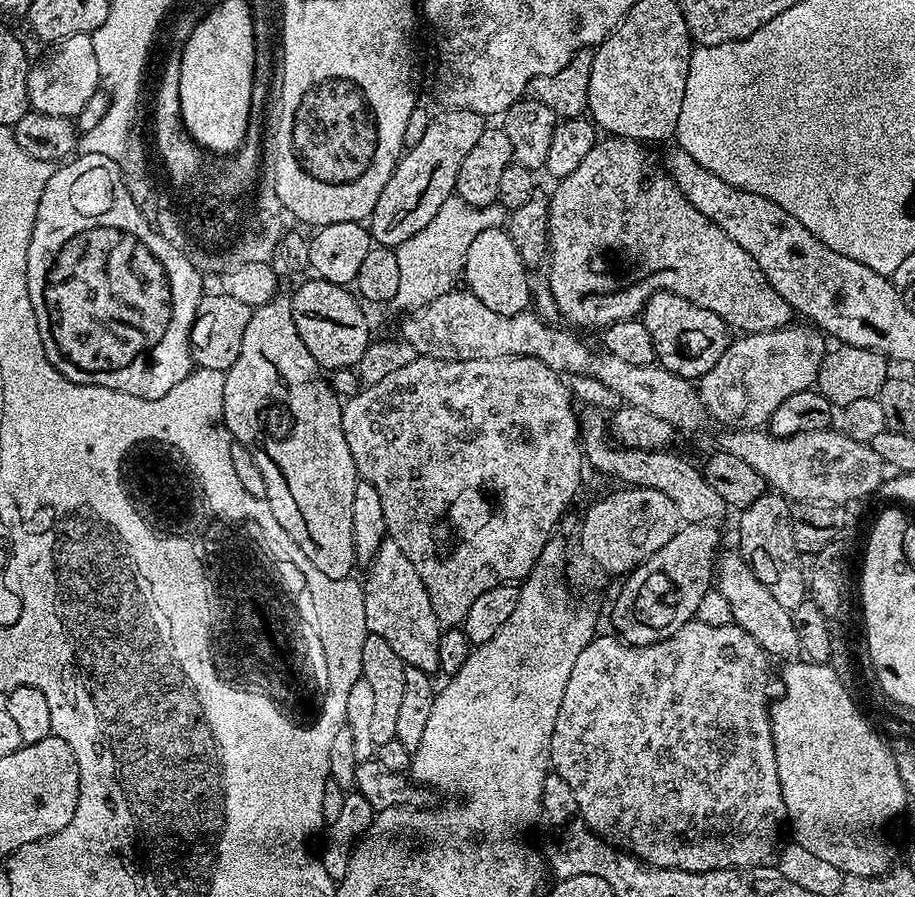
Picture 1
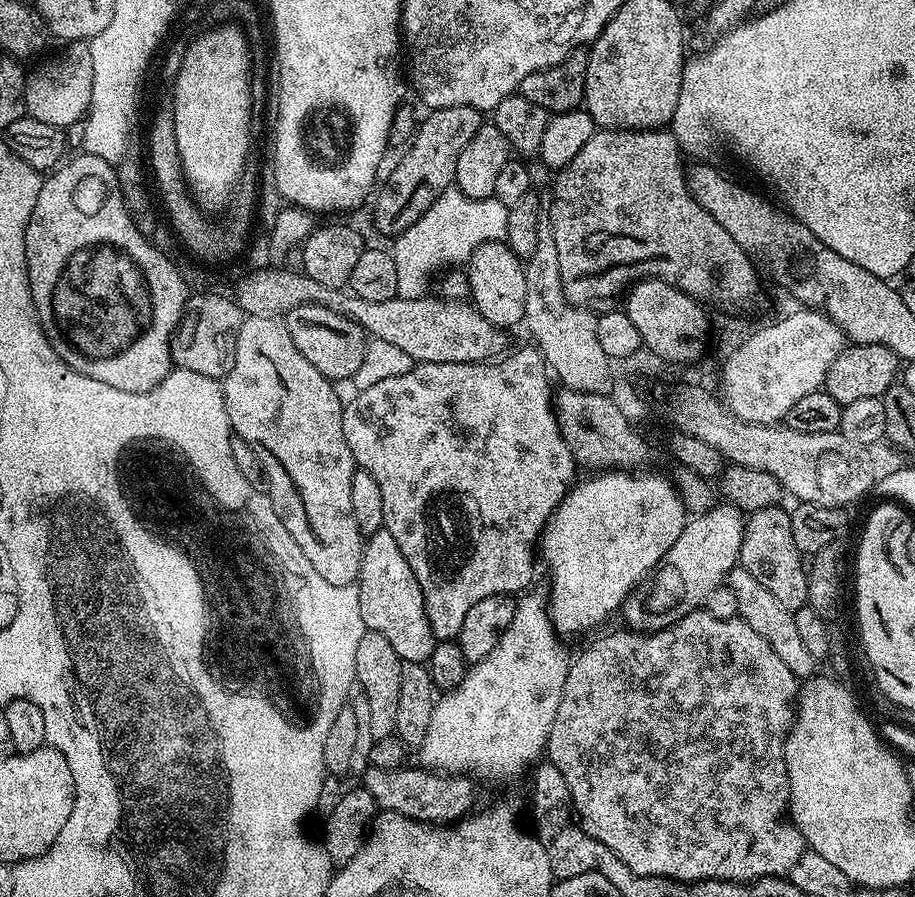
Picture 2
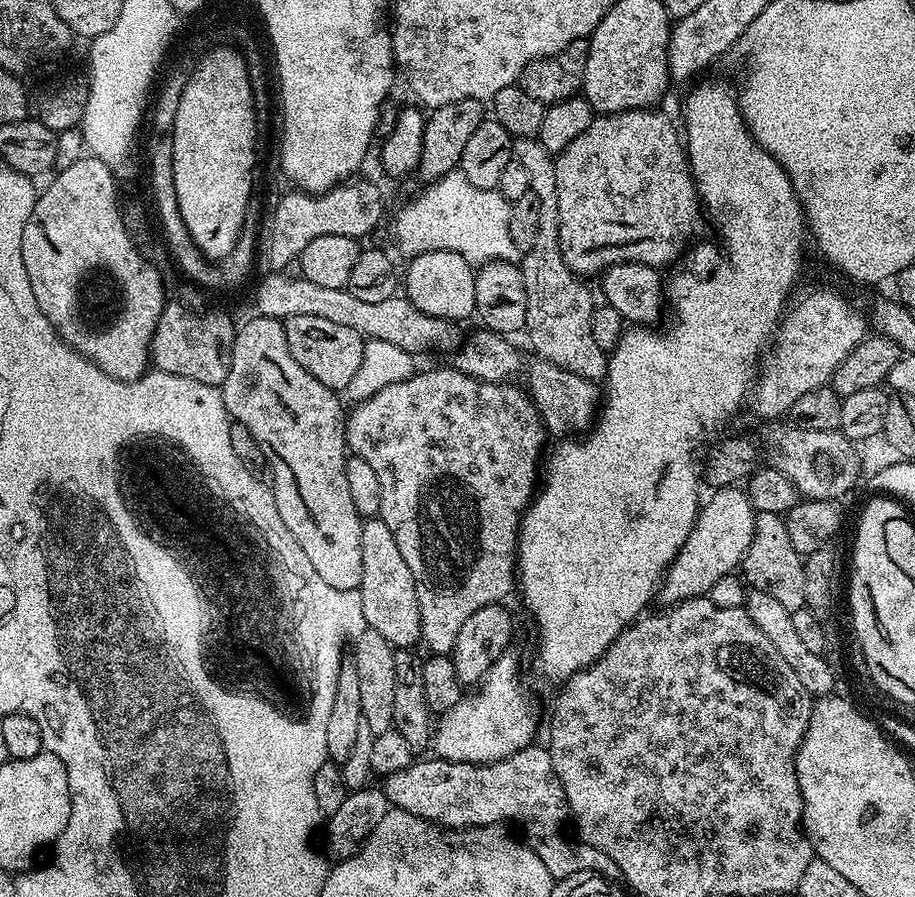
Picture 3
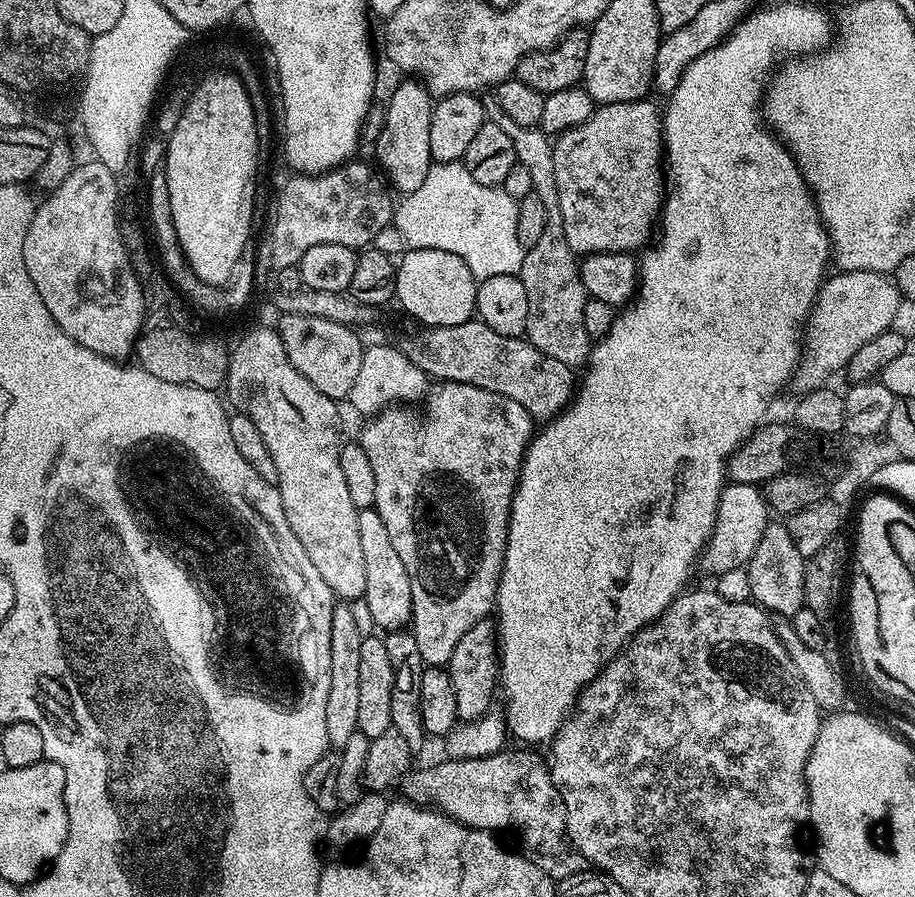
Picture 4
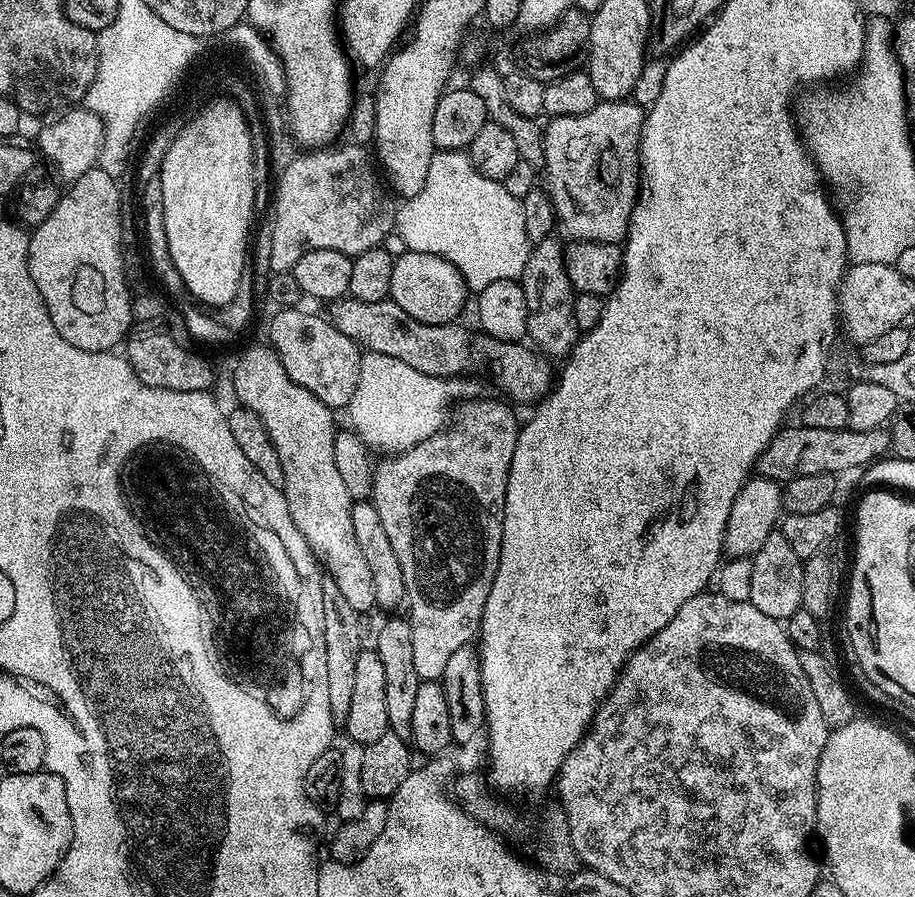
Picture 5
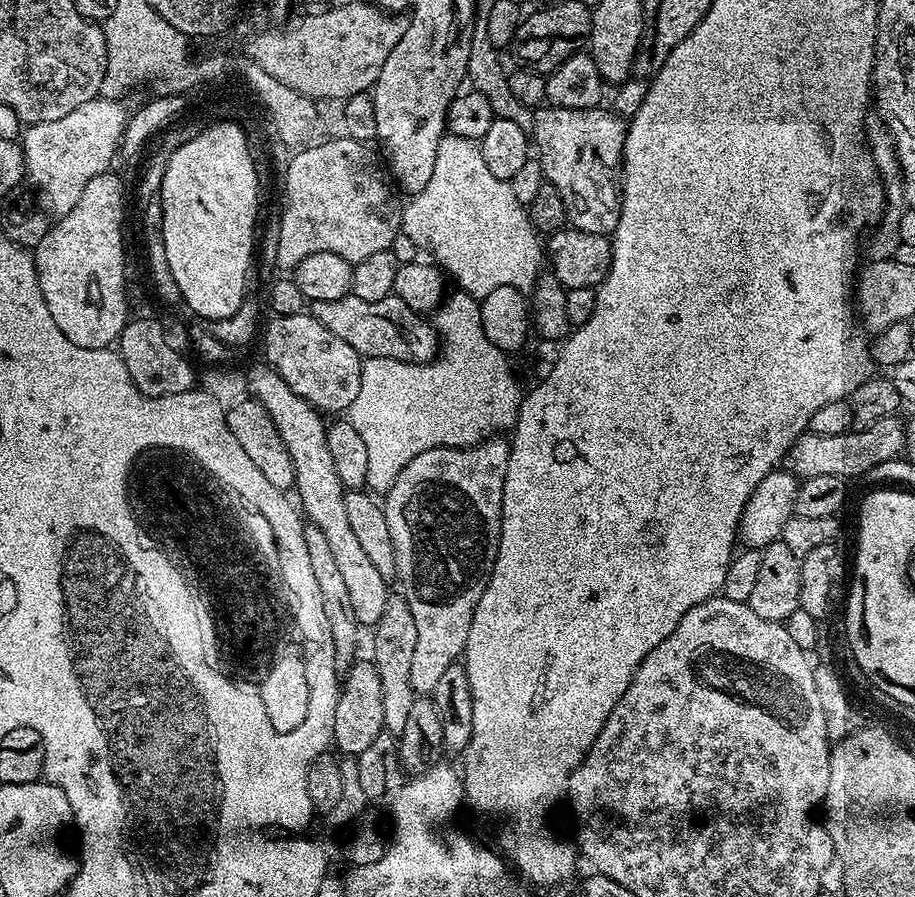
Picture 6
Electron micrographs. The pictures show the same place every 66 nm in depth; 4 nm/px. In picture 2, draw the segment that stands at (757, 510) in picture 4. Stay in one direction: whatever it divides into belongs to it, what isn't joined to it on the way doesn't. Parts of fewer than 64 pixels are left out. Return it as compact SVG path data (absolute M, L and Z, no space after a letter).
M727 502L713 503L704 512L693 515L682 534L678 534L678 542L666 550L657 564L647 585L648 592L637 590L625 600L622 609L622 617L628 623L625 625L634 632L657 632L678 623L686 614L703 609L710 590L721 587L737 567L744 522L740 509Z

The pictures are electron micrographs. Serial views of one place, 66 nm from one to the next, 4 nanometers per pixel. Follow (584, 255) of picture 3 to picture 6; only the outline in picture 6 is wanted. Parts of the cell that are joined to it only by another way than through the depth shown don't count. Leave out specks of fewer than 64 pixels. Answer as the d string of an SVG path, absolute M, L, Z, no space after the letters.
M545 107L537 111L533 118L533 126L530 131L534 148L538 153L538 159L544 178L547 183L562 194L562 206L566 206L568 224L571 227L589 232L590 234L602 234L608 236L618 226L620 217L621 189L618 187L618 173L622 168L624 154L624 139L628 133L628 124L625 117L607 107L598 108L554 108Z

